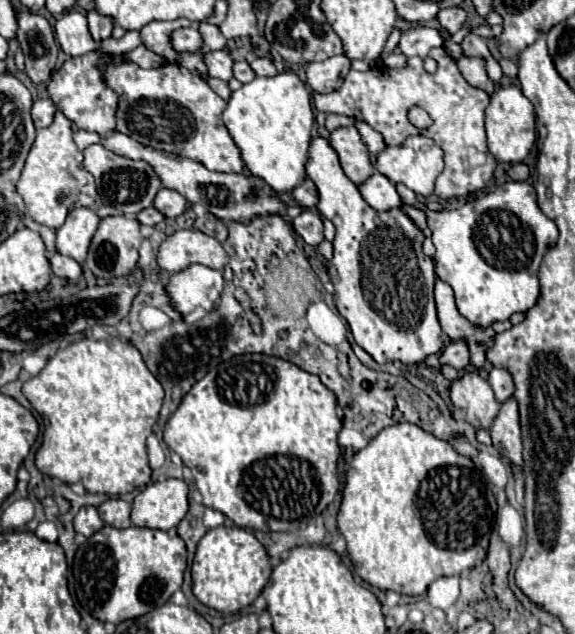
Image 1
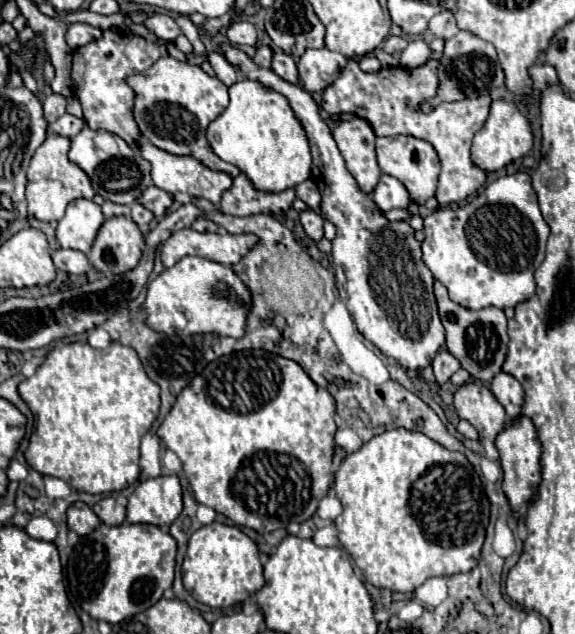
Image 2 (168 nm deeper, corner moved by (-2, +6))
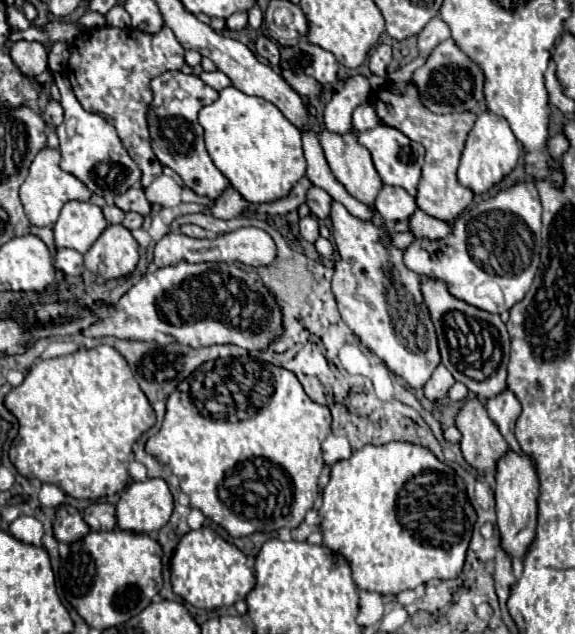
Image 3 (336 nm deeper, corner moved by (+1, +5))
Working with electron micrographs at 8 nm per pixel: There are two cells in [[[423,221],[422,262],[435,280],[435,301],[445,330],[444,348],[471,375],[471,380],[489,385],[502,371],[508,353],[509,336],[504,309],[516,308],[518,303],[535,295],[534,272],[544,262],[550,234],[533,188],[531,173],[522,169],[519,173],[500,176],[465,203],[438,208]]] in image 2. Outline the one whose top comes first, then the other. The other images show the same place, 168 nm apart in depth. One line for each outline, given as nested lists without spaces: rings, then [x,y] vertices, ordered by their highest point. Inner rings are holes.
[[[522,169],[519,173],[500,176],[465,203],[438,208],[423,221],[422,262],[432,272],[434,280],[446,287],[450,299],[461,307],[504,310],[516,308],[518,303],[535,295],[534,272],[544,262],[550,227],[542,216],[530,171]]]
[[[437,280],[434,281],[433,290],[439,317],[445,330],[444,348],[460,362],[461,368],[471,375],[471,380],[489,385],[502,371],[502,364],[508,353],[509,336],[504,310],[496,307],[477,310],[461,307],[450,299],[446,287]]]

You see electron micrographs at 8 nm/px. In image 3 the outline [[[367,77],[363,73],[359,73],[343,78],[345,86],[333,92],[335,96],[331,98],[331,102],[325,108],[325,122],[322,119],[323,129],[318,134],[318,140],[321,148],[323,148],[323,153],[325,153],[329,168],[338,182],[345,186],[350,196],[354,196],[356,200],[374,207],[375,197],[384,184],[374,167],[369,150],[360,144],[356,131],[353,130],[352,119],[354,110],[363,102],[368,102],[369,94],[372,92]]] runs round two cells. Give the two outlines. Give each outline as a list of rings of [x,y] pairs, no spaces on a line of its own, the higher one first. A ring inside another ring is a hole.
[[[363,73],[345,76],[345,86],[335,90],[331,102],[325,108],[325,122],[322,119],[323,128],[336,134],[345,134],[353,130],[352,114],[360,104],[368,102],[372,89],[369,85],[369,78]]]
[[[323,128],[322,132],[318,134],[318,140],[321,148],[323,148],[323,153],[325,153],[329,168],[338,182],[345,186],[350,196],[354,196],[356,200],[374,207],[375,197],[384,184],[374,167],[369,150],[360,144],[356,131],[349,130],[345,134],[336,134],[336,132],[329,132],[329,130]]]

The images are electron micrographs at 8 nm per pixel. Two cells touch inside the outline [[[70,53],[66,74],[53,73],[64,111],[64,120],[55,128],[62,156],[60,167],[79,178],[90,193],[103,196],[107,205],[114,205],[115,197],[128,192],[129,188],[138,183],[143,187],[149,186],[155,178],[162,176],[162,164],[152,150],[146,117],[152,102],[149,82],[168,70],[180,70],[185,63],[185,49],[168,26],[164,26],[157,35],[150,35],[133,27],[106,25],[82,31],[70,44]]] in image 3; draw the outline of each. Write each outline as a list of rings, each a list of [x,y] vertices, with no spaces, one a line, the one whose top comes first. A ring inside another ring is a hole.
[[[106,25],[82,31],[70,44],[70,53],[66,74],[75,97],[87,112],[102,116],[115,127],[141,169],[141,185],[149,186],[155,178],[162,176],[162,164],[152,150],[146,117],[152,102],[149,82],[168,70],[180,70],[185,63],[185,49],[168,26],[157,35],[150,35],[133,27]]]
[[[65,72],[53,73],[53,82],[59,89],[60,103],[64,111],[64,120],[55,128],[55,134],[60,142],[58,150],[62,156],[60,167],[64,172],[79,178],[90,193],[103,196],[107,205],[114,205],[115,197],[128,192],[129,188],[140,183],[141,169],[123,144],[121,137],[117,135],[115,127],[102,116],[87,112],[81,107]]]

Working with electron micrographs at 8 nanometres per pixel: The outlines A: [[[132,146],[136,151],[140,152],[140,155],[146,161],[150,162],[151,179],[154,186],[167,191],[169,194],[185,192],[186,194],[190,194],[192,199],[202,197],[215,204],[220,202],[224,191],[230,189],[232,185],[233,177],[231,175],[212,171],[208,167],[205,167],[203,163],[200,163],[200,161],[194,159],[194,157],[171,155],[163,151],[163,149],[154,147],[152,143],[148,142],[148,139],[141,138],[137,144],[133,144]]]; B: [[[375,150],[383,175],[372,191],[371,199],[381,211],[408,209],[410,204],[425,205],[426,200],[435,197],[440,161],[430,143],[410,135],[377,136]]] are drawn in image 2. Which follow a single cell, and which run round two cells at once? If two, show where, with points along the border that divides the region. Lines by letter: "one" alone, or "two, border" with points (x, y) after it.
A: one
B: two, border (383, 174), (394, 176), (405, 187), (413, 203)

